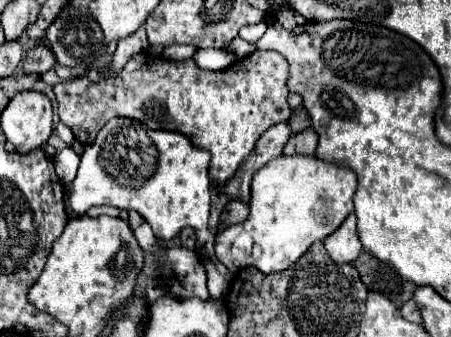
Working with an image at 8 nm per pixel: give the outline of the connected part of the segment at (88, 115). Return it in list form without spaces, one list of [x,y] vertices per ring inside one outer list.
[[[257,50],[245,58],[235,60],[235,64],[231,64],[229,68],[221,72],[201,70],[195,66],[191,58],[183,62],[173,62],[161,56],[153,58],[149,54],[137,54],[133,56],[133,60],[129,60],[127,68],[123,68],[121,76],[115,76],[115,78],[101,76],[97,84],[89,82],[89,78],[59,82],[53,86],[53,94],[61,110],[61,122],[73,130],[75,138],[81,144],[91,144],[97,132],[107,124],[109,118],[127,116],[127,118],[143,122],[147,128],[153,128],[153,130],[181,132],[190,138],[195,146],[209,150],[211,152],[209,176],[217,184],[227,182],[237,172],[241,162],[251,154],[259,136],[269,126],[277,122],[287,122],[287,118],[291,116],[291,108],[287,104],[287,94],[289,94],[287,60],[279,52],[271,52],[271,50]]]

